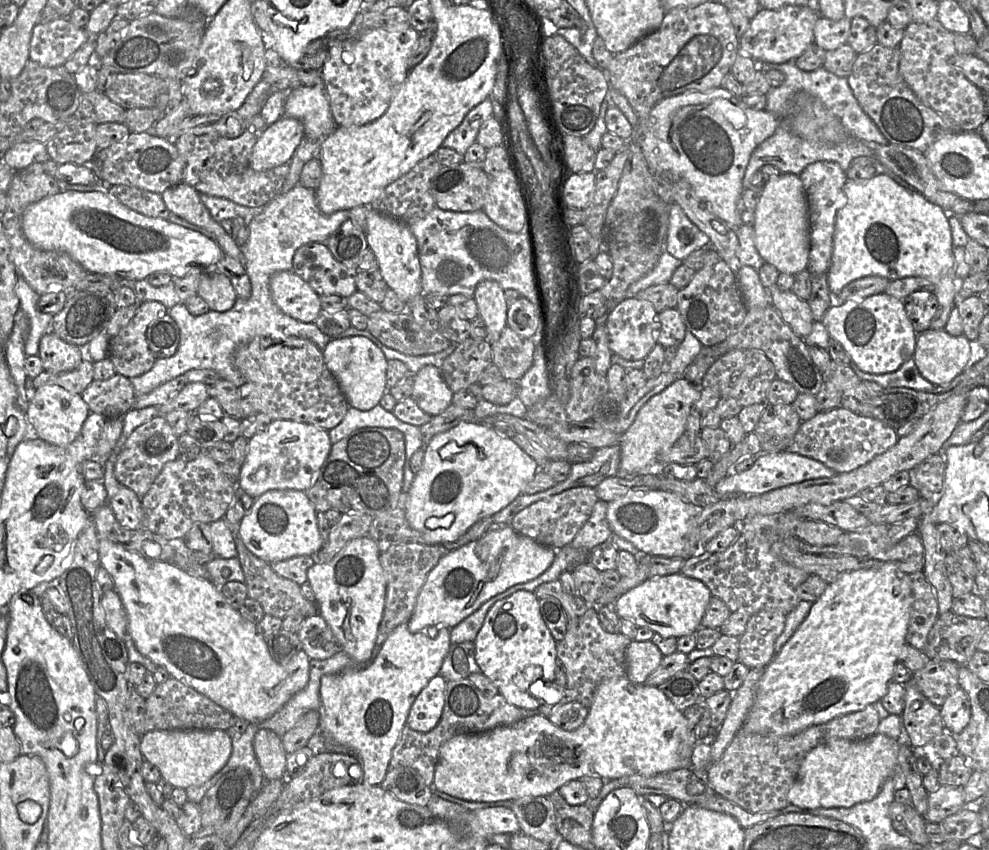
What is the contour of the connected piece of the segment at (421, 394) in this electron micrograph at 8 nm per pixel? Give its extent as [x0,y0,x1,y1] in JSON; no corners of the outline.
[411,365,453,416]

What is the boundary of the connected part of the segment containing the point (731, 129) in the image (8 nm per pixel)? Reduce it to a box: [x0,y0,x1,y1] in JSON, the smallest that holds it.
[629,87,780,232]

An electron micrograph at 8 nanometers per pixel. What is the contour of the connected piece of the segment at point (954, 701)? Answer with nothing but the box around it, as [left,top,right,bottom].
[939,688,971,735]

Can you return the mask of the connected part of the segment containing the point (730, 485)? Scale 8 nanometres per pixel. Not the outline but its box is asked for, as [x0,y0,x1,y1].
[713,451,837,497]

